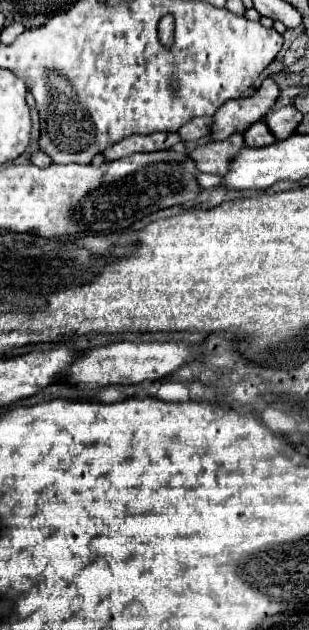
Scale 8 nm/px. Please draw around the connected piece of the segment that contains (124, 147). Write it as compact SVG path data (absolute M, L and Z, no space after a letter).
M154 132L148 136L130 136L114 146L110 146L110 150L106 150L104 156L106 156L106 160L120 160L120 158L136 154L136 152L166 150L178 142L180 142L180 136L176 132Z

